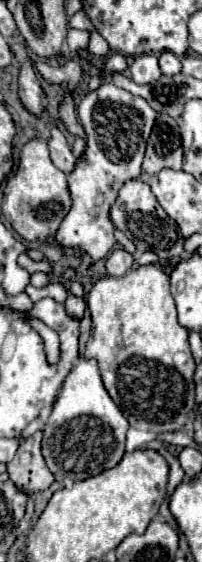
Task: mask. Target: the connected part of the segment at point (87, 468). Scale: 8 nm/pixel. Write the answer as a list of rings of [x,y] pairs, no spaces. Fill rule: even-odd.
[[[80,359],[56,395],[52,415],[44,427],[42,455],[54,475],[84,481],[120,463],[124,457],[126,431],[128,421],[104,389],[96,359]]]

